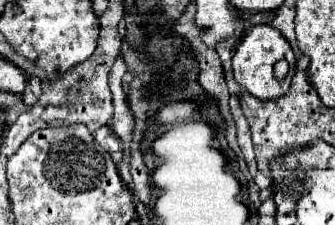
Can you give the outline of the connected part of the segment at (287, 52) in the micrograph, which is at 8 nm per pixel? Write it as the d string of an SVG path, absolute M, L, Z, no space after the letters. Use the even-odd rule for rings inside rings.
M259 24L259 26L251 26L243 34L243 38L241 38L241 42L239 42L237 50L235 50L235 56L233 56L233 74L235 74L235 80L249 94L253 94L259 100L275 100L275 98L281 98L287 92L289 84L291 84L293 70L295 70L295 54L291 50L291 44L285 40L285 36L277 28L273 28L269 24ZM283 58L289 62L289 68L291 70L289 70L287 78L277 80L273 76L273 66L275 66L275 62L279 62Z

